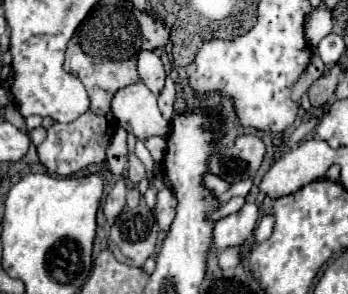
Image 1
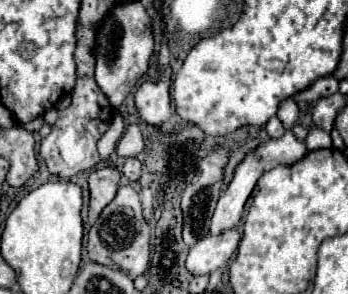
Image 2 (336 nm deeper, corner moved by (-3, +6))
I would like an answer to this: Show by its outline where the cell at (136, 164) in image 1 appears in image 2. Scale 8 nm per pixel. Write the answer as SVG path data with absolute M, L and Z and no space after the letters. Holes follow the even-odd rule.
M127 158L125 164L123 164L123 176L125 176L129 182L139 180L139 176L141 176L141 162L139 162L137 158Z

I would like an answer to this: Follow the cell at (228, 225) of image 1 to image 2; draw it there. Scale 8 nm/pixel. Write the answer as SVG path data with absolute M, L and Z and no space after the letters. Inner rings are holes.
M227 230L219 236L205 236L195 246L191 246L189 256L185 260L185 268L193 276L211 274L223 266L227 266L229 258L239 246L237 230Z

